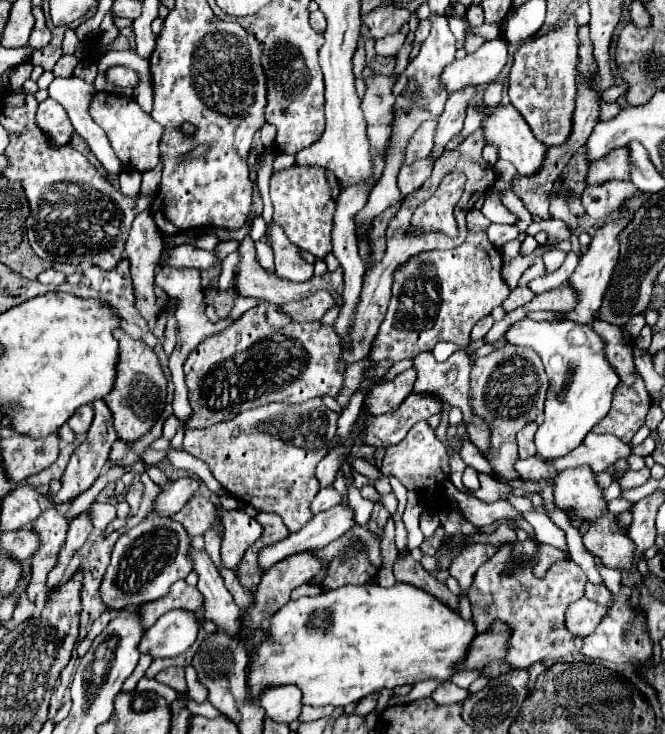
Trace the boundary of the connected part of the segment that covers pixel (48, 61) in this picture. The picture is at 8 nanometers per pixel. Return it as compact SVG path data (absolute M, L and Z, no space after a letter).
M49 21L47 23L49 25L49 29L51 29L51 43L45 47L45 49L37 49L37 51L33 51L33 55L31 55L31 63L33 65L41 65L45 71L51 71L53 69L53 65L57 63L57 59L61 57L61 41L63 41L63 33L69 29L66 26L57 27Z

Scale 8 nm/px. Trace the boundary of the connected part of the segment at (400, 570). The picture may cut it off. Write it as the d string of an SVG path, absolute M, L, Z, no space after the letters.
M409 553L399 557L393 565L393 573L395 579L401 583L409 583L415 585L417 589L423 589L427 593L431 593L433 597L437 597L441 603L445 603L449 609L459 611L459 597L453 595L445 583L437 581L429 571L425 571L421 567L421 563L417 563Z

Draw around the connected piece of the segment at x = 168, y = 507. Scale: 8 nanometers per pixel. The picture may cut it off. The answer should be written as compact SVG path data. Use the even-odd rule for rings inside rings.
M179 479L175 483L169 483L155 497L153 513L163 517L173 517L177 511L183 509L183 505L193 497L197 489L199 489L199 481L195 479Z

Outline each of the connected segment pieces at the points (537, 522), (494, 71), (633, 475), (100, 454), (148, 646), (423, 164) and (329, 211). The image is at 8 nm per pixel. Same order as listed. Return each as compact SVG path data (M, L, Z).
M529 511L529 513L521 513L527 523L535 529L535 537L537 541L543 541L547 545L553 545L557 549L563 549L567 551L567 543L565 543L565 533L555 525L551 523L551 519L543 513L543 511Z
M503 39L487 41L465 59L455 59L451 65L447 65L441 73L441 85L445 87L447 95L471 85L487 85L499 77L505 63L507 43Z
M643 467L641 471L627 471L619 483L621 483L621 489L631 489L631 487L643 485L647 479L649 479L649 469Z
M101 399L93 401L93 411L95 411L93 423L91 423L91 427L89 427L89 431L87 431L85 441L75 449L75 453L73 453L71 459L69 459L69 465L67 465L63 477L61 477L61 489L59 489L57 493L45 493L45 495L43 495L45 501L51 501L51 503L55 503L55 505L71 503L79 493L87 491L87 489L95 483L95 479L99 477L99 473L103 471L103 467L105 467L105 463L107 463L107 457L109 457L109 453L111 453L111 445L117 441L117 433L115 433L113 425L111 425L111 411L107 409L105 401L101 401Z
M169 611L153 627L145 631L145 637L139 641L139 653L147 653L153 659L157 657L175 657L191 647L199 631L195 615L189 611Z
M429 159L415 161L415 165L411 165L411 167L401 167L399 177L397 177L401 195L405 197L405 195L417 191L425 183L425 179L431 175L431 171L433 171L433 161L429 161Z
M295 163L287 169L275 171L271 175L271 201L275 207L273 221L285 229L285 235L289 241L293 241L293 245L313 253L315 259L325 259L331 253L331 229L336 202L331 197L325 169Z

